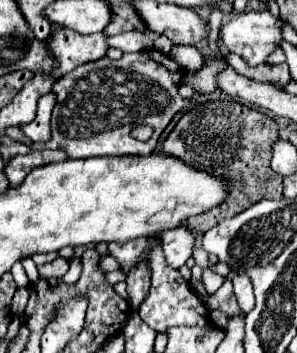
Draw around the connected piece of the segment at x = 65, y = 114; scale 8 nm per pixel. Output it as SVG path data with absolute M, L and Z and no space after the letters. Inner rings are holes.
M156 50L124 54L120 60L100 58L96 62L86 62L62 76L52 88L56 94L56 106L52 110L52 138L46 144L28 144L32 150L58 148L70 158L148 156L154 152L158 136L170 124L174 114L190 102L178 94L182 78L184 72L180 66ZM140 124L154 128L152 138L146 142L130 136L130 130Z

